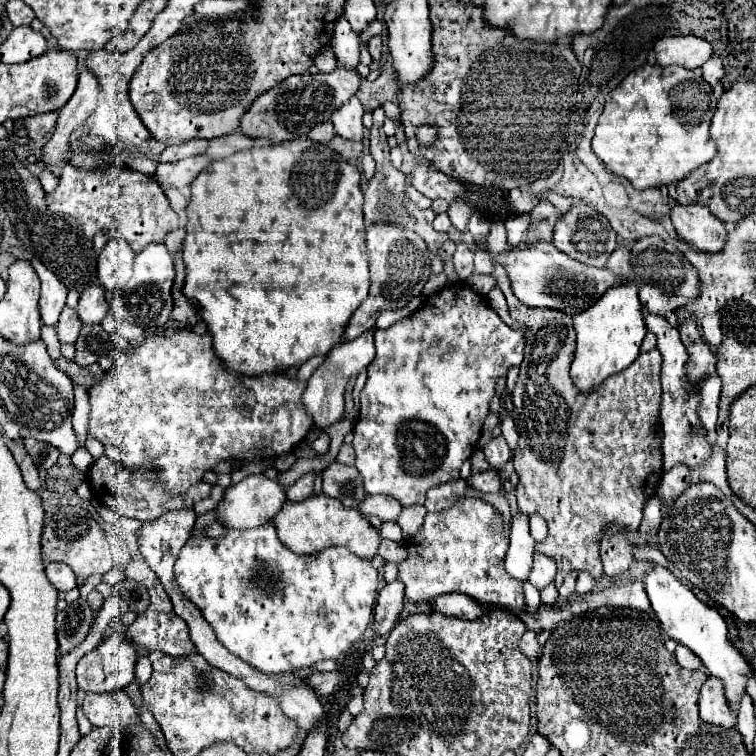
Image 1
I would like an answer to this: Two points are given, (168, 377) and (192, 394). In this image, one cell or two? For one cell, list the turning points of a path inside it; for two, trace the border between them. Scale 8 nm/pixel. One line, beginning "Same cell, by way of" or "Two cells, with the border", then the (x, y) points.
Same cell, by way of (180, 380)

